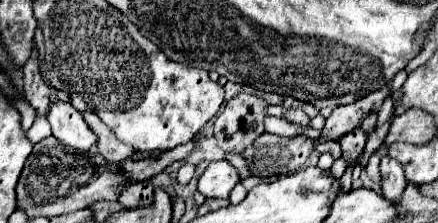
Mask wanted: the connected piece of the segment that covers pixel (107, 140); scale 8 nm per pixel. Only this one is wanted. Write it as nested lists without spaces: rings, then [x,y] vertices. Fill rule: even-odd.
[[[84,112],[86,124],[96,132],[98,136],[98,152],[108,160],[108,162],[124,162],[134,156],[134,148],[128,148],[128,144],[116,140],[116,134],[110,128],[104,128],[100,124],[100,118],[94,112]]]

